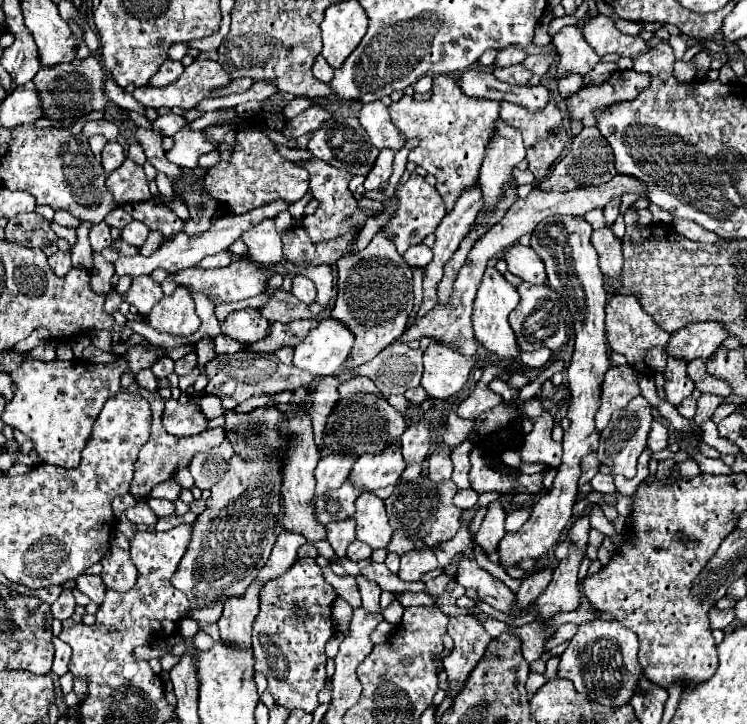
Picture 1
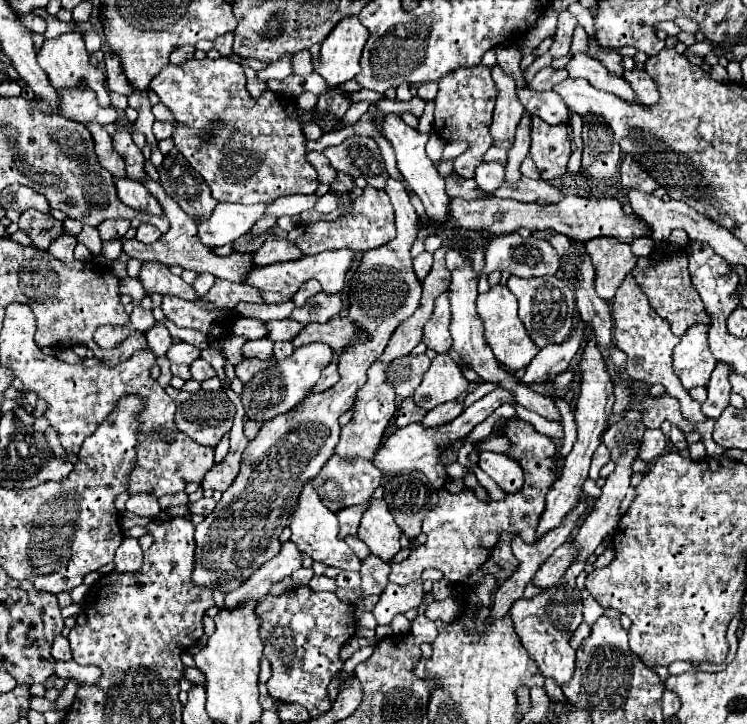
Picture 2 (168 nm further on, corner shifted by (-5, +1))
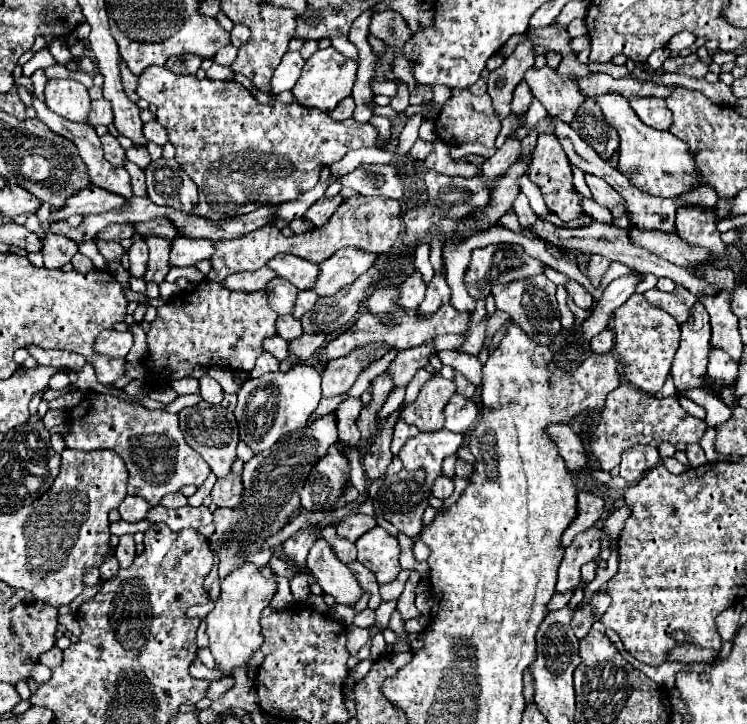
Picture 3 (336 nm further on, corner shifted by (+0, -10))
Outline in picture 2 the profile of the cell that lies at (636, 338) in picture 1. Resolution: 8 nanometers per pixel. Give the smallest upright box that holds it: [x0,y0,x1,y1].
[611,273,707,423]

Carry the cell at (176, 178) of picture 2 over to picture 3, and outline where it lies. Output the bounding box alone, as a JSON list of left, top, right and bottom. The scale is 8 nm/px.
[144,160,198,210]

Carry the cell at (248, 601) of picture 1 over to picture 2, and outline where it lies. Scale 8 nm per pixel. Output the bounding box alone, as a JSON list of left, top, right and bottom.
[225,541,301,607]

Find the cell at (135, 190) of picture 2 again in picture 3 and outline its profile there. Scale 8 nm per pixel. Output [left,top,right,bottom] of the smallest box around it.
[50,186,128,222]

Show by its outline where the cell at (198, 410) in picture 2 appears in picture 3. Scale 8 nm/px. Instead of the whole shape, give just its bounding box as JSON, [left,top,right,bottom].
[178,400,238,478]

